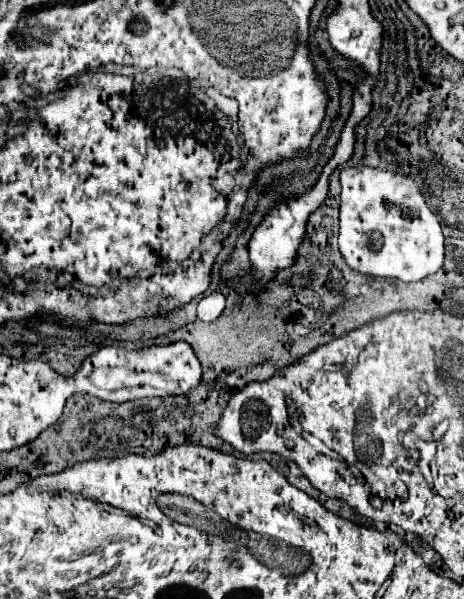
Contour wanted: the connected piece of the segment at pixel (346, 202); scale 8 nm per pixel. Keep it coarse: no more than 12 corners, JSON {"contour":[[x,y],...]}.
{"contour":[[340,171],[338,245],[368,275],[444,265],[438,217],[410,177]]}

